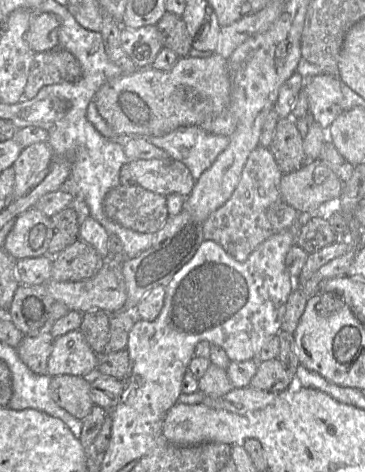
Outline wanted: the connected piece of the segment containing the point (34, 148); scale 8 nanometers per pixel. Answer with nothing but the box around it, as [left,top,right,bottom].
[12,142,53,200]

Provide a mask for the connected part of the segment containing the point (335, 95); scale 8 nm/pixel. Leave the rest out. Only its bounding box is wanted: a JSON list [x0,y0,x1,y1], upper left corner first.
[303,73,344,129]

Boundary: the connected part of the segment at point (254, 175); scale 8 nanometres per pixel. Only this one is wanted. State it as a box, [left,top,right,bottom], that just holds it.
[203,145,283,261]

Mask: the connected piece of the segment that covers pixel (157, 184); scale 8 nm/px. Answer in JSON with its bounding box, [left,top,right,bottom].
[128,157,196,197]

